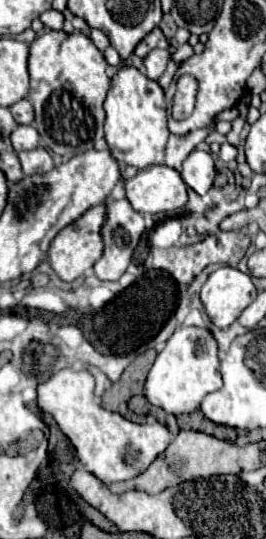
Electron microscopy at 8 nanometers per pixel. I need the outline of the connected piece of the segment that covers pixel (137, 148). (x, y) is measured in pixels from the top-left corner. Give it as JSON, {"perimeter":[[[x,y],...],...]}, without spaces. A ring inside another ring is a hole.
{"perimeter":[[[124,64],[110,80],[108,98],[104,102],[106,110],[106,142],[116,160],[136,168],[148,168],[154,164],[164,164],[164,148],[168,142],[168,114],[162,86],[142,74],[138,68]]]}

